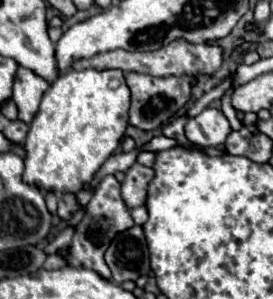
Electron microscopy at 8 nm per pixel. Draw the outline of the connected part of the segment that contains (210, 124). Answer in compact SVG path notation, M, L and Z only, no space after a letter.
M204 108L198 116L186 122L184 134L188 142L198 146L220 146L232 132L226 116L216 108Z

